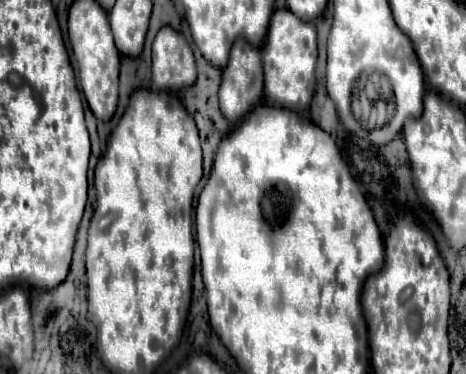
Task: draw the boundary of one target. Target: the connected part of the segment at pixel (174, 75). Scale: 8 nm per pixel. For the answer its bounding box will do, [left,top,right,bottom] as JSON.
[151,25,195,91]

